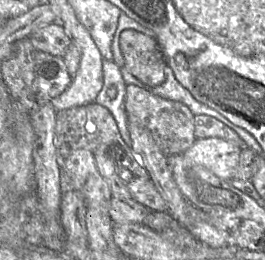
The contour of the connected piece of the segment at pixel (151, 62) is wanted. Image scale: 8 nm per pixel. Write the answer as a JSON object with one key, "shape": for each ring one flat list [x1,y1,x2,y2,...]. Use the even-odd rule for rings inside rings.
{"shape":[[123,30,119,37,124,66,139,81,157,86,165,80,166,62,152,35]]}

